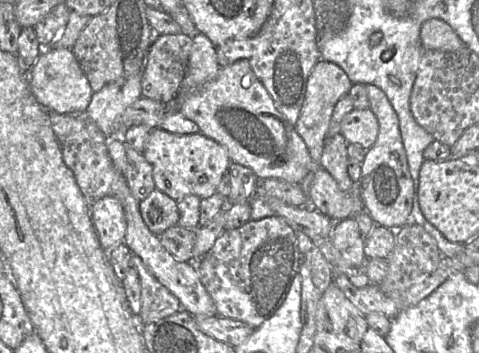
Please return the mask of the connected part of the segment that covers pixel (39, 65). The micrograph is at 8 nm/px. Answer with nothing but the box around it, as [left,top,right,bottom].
[28,48,93,114]

